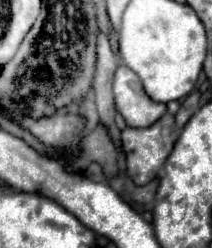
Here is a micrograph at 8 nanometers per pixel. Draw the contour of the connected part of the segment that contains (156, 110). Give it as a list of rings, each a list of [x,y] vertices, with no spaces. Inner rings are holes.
[[[128,67],[116,69],[114,101],[128,127],[148,127],[166,113],[166,105],[150,101],[138,75]]]

